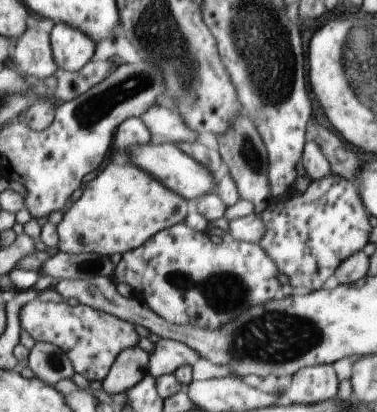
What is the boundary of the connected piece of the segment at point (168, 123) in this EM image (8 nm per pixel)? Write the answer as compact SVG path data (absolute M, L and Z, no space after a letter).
M154 105L144 116L142 121L148 126L154 135L162 135L168 143L184 143L184 141L195 141L198 139L198 133L194 133L182 115L178 111L172 111L172 108Z

